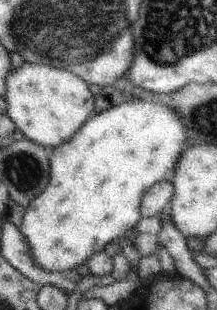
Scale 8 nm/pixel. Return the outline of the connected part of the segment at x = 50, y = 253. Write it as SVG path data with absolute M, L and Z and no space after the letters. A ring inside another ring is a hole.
M147 98L144 100L131 100L131 102L125 102L119 104L119 106L113 106L109 110L101 112L99 115L93 115L79 130L77 134L63 146L52 148L49 150L50 160L50 177L49 184L43 192L39 193L39 198L35 197L35 200L31 201L26 208L26 214L23 216L19 230L21 234L25 236L27 244L31 246L31 260L41 268L41 270L47 270L47 272L71 272L71 270L84 270L86 262L95 256L98 252L103 252L105 246L111 243L113 240L122 240L131 230L135 229L137 222L141 220L141 201L143 196L147 194L147 190L151 188L155 183L161 182L161 180L170 179L177 161L182 155L182 151L187 147L185 141L187 134L185 134L185 126L181 122L181 118L173 112L173 108L168 105L168 99L154 102Z

